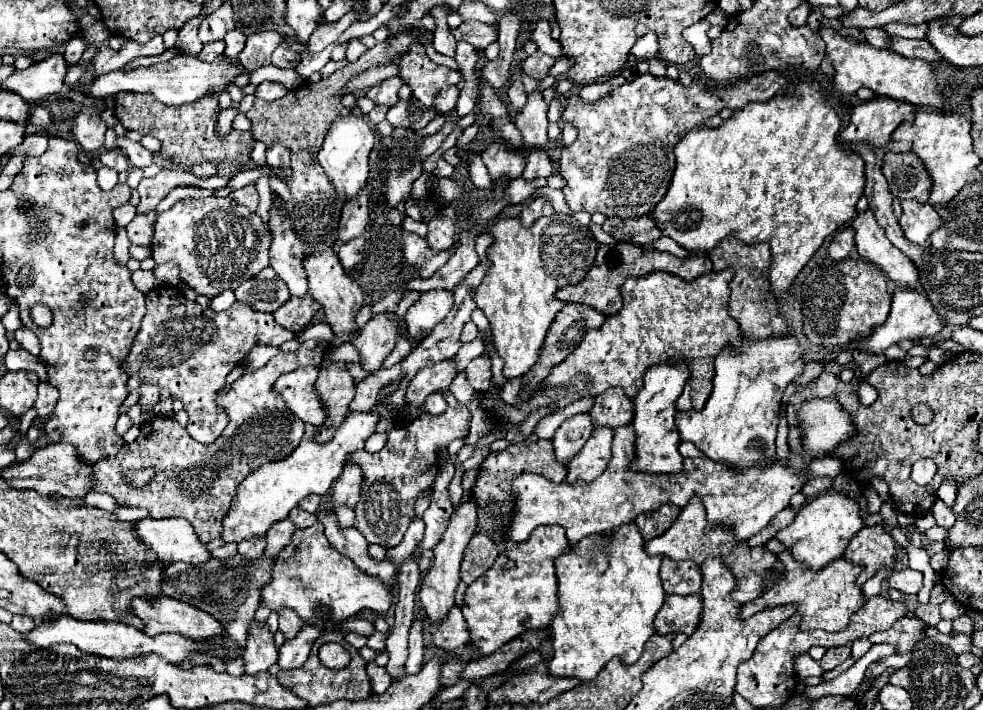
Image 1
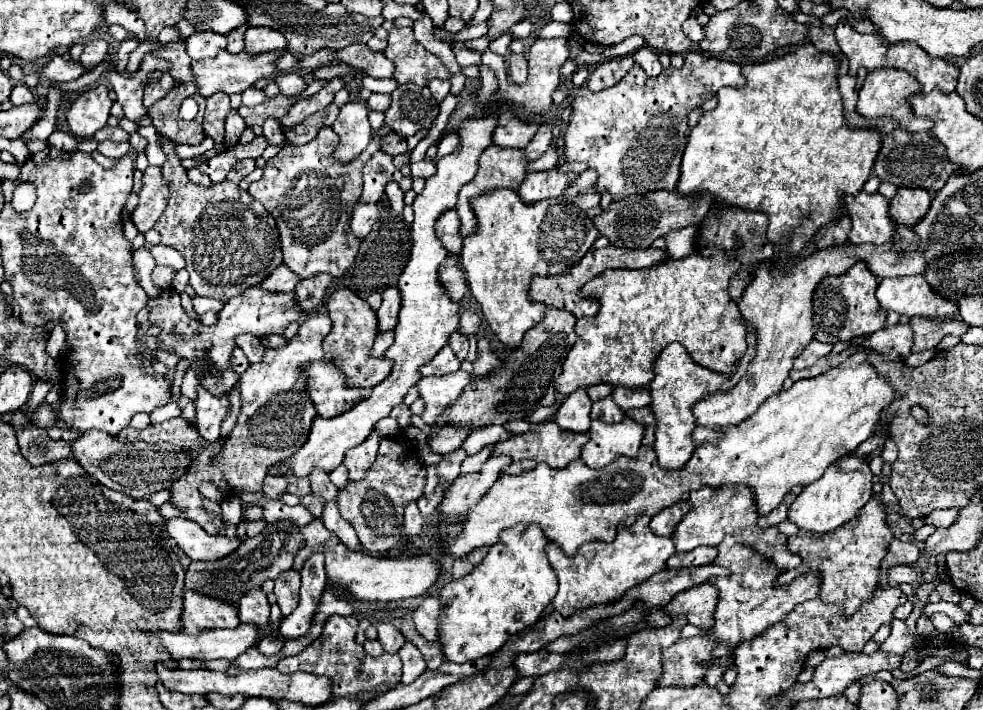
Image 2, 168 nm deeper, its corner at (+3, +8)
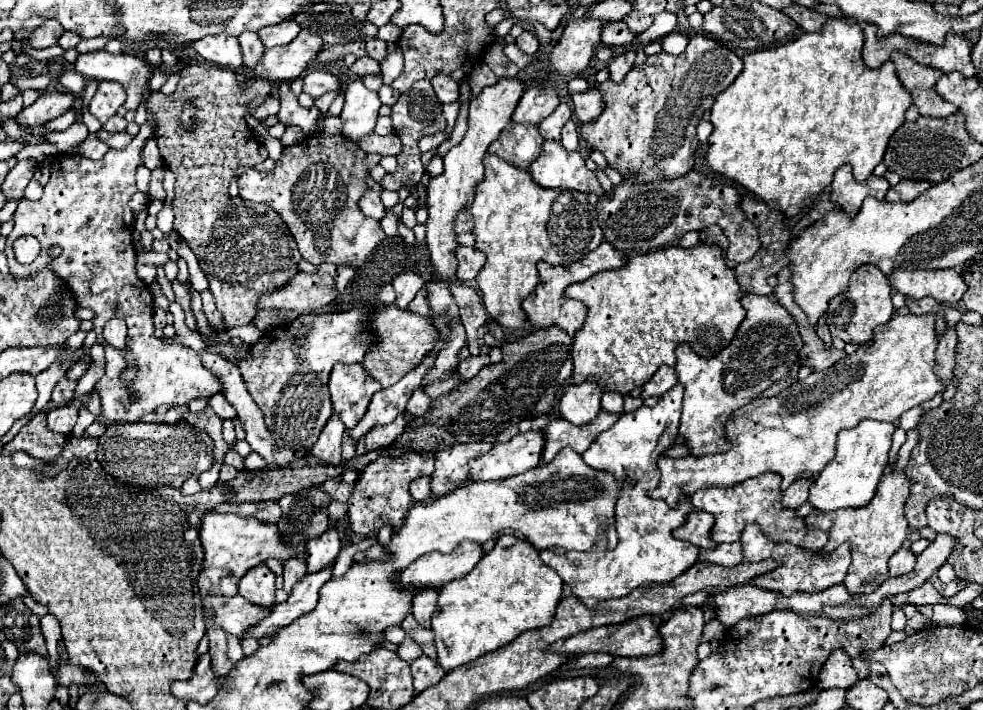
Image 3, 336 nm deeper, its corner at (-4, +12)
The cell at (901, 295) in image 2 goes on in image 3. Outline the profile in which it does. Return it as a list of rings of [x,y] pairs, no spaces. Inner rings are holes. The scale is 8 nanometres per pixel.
[[[917,269],[917,271],[895,271],[891,275],[893,289],[909,295],[911,299],[933,297],[941,303],[961,301],[967,285],[955,269]]]

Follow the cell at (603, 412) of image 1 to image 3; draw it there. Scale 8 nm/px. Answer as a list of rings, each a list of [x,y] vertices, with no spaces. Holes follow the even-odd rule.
[[[661,365],[657,369],[657,373],[651,377],[651,381],[647,385],[643,385],[643,393],[641,397],[647,399],[647,397],[661,397],[663,393],[667,393],[673,385],[677,383],[677,373],[673,367],[667,367],[667,365]]]

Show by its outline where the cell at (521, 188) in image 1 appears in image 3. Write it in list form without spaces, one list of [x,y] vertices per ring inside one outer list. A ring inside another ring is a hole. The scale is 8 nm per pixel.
[[[567,121],[563,127],[563,135],[561,135],[561,143],[565,149],[575,151],[579,147],[579,135],[577,135],[577,125],[575,121]]]

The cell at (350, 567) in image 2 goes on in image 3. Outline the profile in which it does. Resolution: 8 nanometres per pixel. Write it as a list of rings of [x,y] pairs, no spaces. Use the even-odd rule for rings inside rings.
[[[461,541],[451,553],[425,553],[415,559],[401,575],[401,585],[411,585],[417,589],[441,587],[455,577],[467,575],[483,557],[483,545],[475,541]]]

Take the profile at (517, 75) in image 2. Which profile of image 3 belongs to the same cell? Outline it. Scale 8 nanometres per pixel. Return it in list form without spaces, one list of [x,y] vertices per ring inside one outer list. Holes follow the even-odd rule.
[[[523,31],[523,33],[517,37],[515,43],[517,43],[519,49],[525,51],[525,53],[535,53],[535,51],[539,49],[539,41],[537,41],[537,37],[535,37],[533,33],[529,33],[529,31]]]

